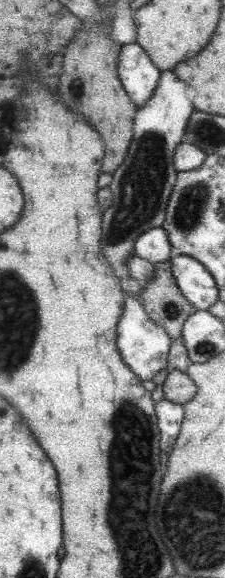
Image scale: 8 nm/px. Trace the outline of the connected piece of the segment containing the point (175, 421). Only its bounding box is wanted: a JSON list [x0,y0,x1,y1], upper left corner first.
[153,399,183,457]

